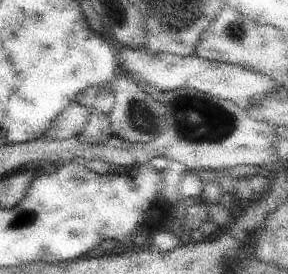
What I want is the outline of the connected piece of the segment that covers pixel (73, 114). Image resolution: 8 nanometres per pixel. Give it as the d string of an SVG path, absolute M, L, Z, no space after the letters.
M72 102L52 123L52 127L45 133L55 140L66 138L81 138L91 114L90 107Z

